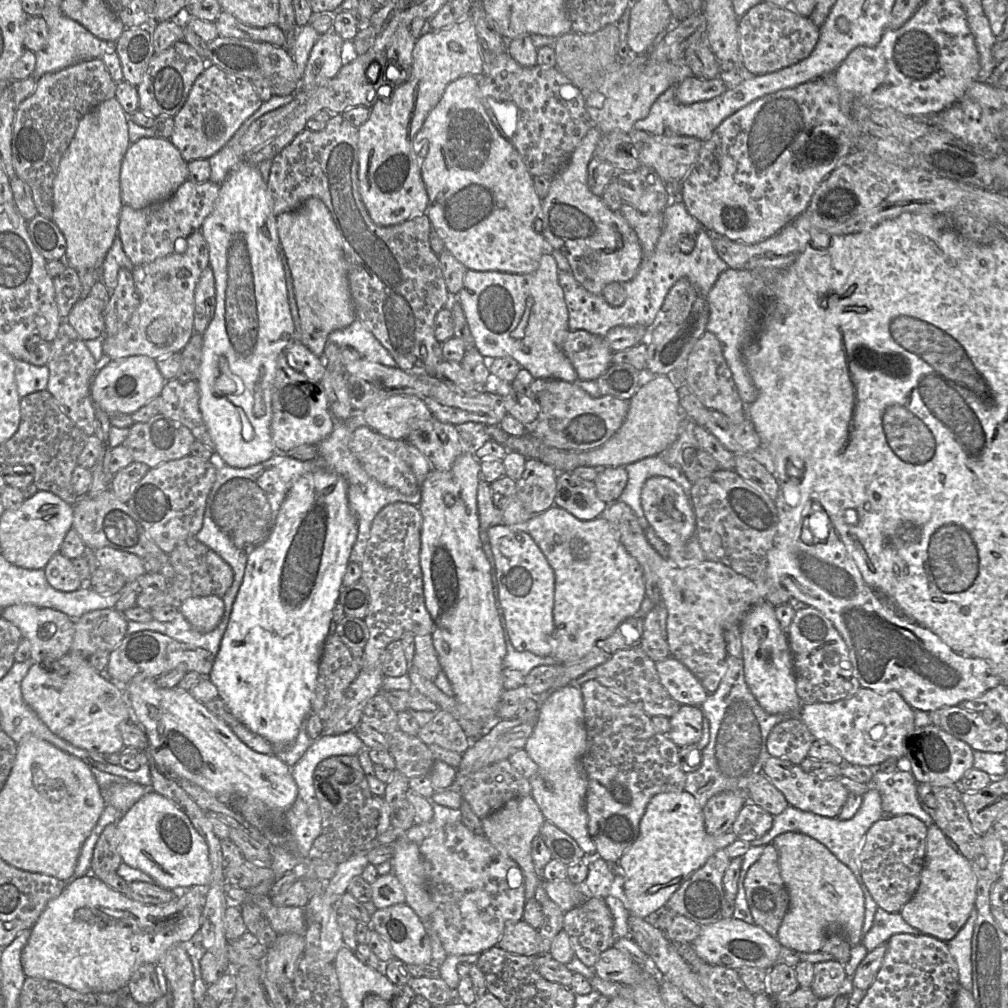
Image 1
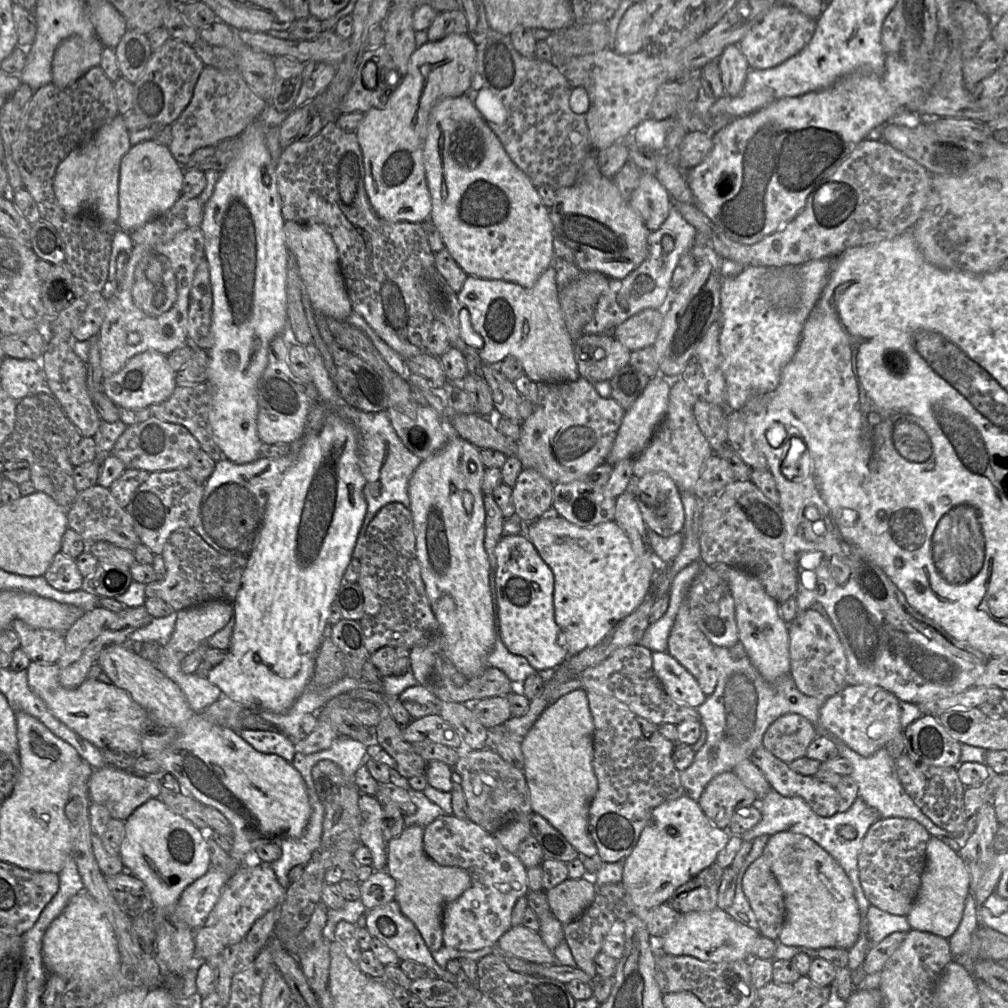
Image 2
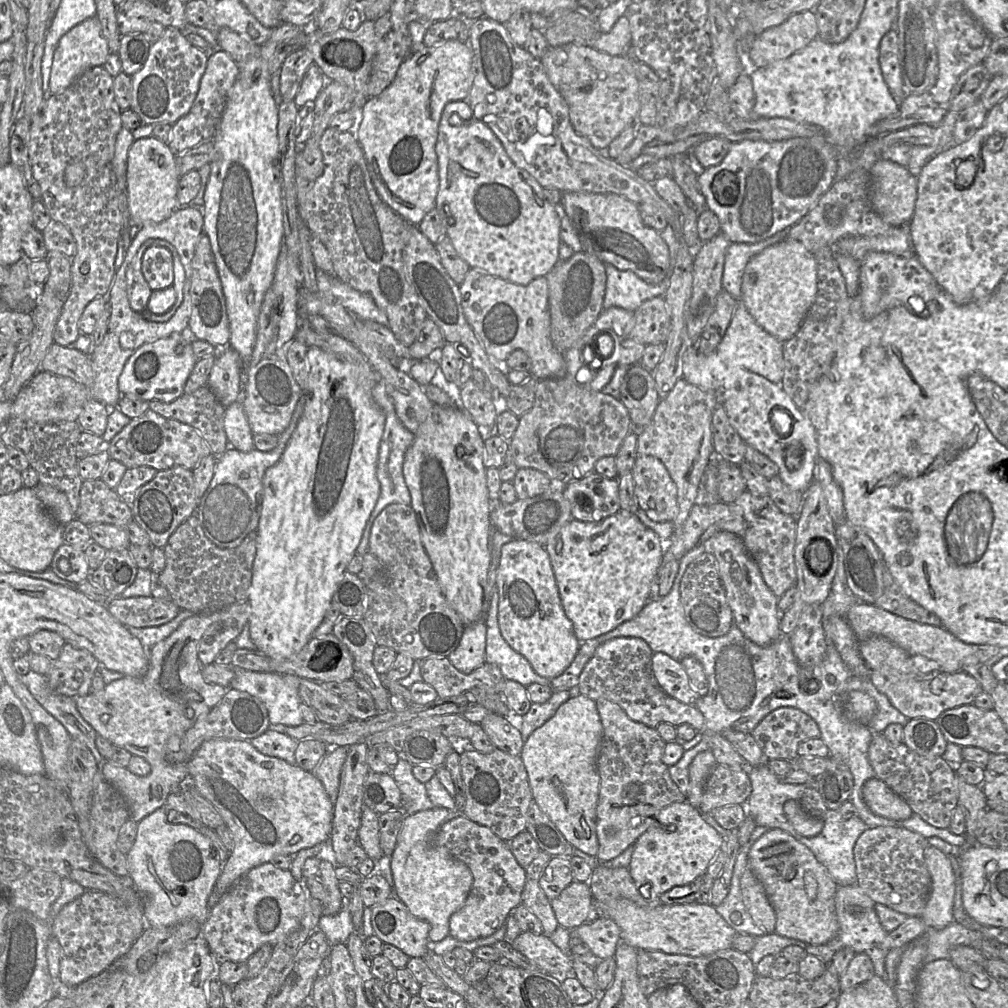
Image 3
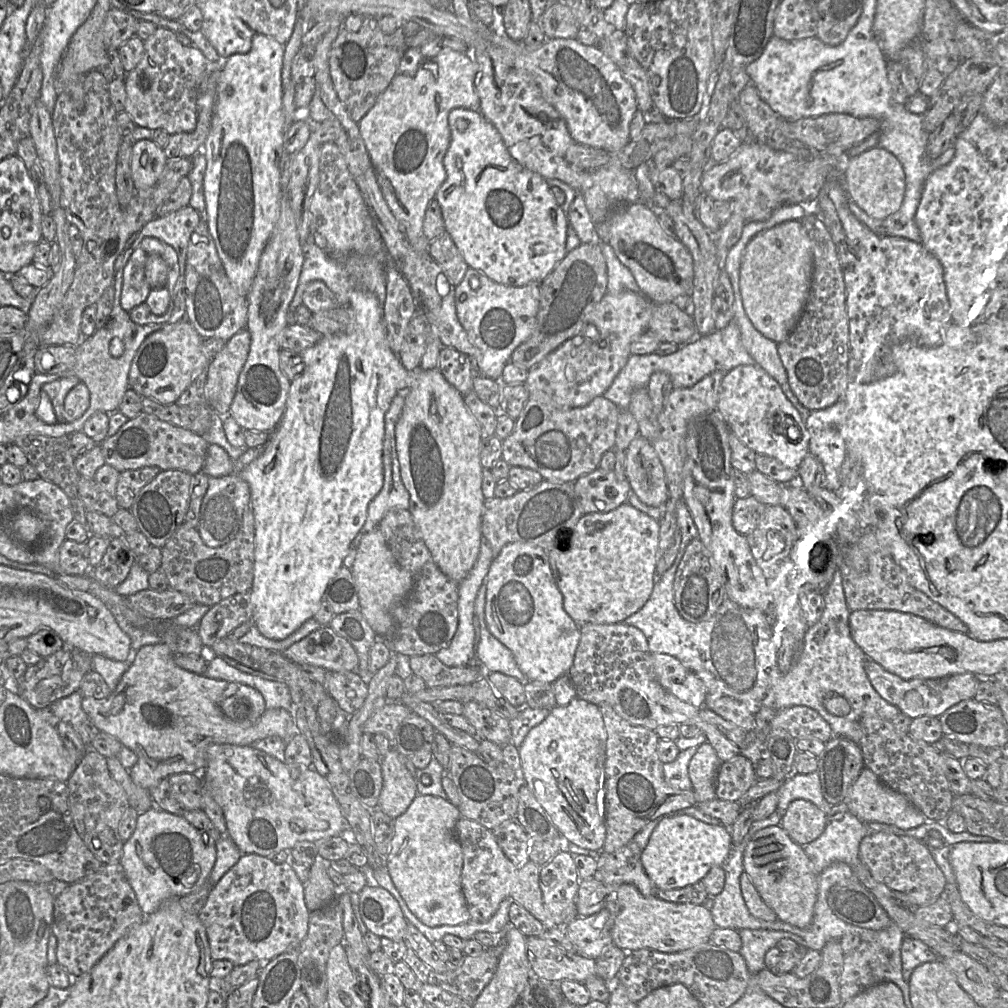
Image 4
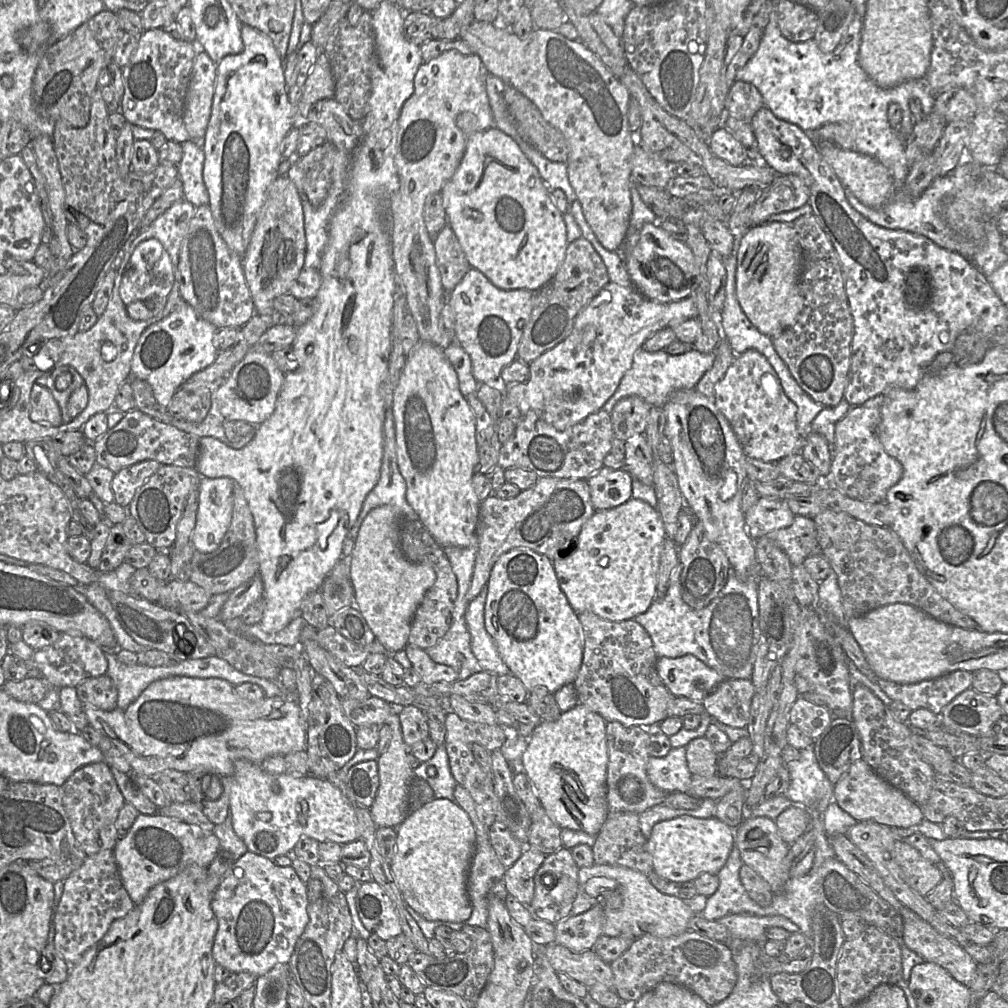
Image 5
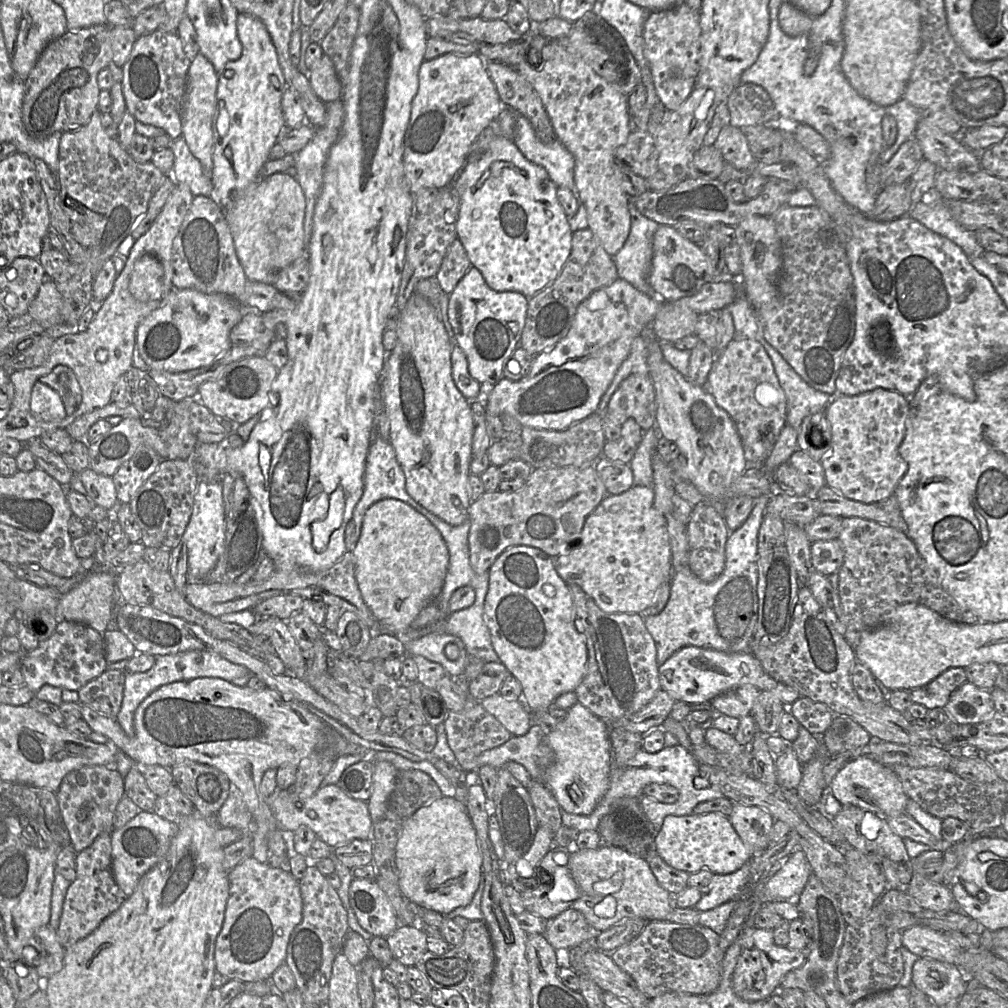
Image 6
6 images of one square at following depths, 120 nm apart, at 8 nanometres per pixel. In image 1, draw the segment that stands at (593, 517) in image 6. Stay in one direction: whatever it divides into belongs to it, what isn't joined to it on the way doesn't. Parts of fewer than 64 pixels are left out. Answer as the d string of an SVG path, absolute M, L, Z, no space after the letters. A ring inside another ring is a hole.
M552 506L533 516L524 527L555 575L556 639L550 656L562 664L575 662L586 656L597 642L611 636L624 620L638 613L645 597L642 567L627 552L607 519L582 521Z

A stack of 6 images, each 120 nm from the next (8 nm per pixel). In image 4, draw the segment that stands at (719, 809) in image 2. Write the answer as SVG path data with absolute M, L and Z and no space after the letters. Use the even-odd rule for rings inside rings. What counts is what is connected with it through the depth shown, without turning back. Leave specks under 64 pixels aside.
M741 754L727 761L720 761L715 783L715 798L738 801L755 778L751 761Z

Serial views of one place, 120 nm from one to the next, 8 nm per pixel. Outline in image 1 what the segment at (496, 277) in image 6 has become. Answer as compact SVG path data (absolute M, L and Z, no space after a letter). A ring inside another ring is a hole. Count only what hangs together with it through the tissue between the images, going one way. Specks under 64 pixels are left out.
M465 75L449 83L415 136L414 150L418 157L422 144L428 147L426 157L420 160L429 199L425 215L443 241L445 250L468 270L529 274L538 268L542 255L547 252L545 238L534 230L542 199L535 191L533 177L521 156L503 135L490 106L483 99L478 77Z

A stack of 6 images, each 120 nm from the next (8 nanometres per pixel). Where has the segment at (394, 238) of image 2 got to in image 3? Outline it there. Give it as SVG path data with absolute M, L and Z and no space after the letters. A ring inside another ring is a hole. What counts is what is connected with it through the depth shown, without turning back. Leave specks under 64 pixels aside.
M328 127L321 137L320 149L322 152L324 164L322 175L318 177L315 181L311 182L309 184L309 188L297 189L297 206L300 219L303 224L308 226L312 233L312 236L318 238L328 250L328 253L334 266L335 276L339 278L342 282L356 289L357 291L370 295L375 301L376 305L386 313L386 316L388 318L388 327L393 332L395 337L401 343L409 347L416 341L420 333L421 326L425 319L428 317L417 294L415 293L413 287L411 286L411 284L405 276L405 266L403 261L403 250L412 233L412 227L418 226L413 225L412 223L408 222L403 217L398 215L381 199L373 185L370 173L367 168L362 147L359 144L354 132L341 132L336 129Z

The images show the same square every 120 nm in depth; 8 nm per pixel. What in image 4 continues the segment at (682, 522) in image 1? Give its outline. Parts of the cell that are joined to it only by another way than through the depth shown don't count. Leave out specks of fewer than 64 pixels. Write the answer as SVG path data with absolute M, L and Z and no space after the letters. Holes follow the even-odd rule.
M638 436L625 452L626 479L631 492L645 505L664 508L670 501L665 470L653 446Z

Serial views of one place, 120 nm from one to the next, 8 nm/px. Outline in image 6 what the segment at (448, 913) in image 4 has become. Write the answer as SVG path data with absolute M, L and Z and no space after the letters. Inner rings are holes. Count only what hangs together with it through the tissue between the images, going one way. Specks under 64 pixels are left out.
M443 796L419 808L402 827L395 864L398 887L407 900L442 915L468 905L479 886L481 855L466 806Z

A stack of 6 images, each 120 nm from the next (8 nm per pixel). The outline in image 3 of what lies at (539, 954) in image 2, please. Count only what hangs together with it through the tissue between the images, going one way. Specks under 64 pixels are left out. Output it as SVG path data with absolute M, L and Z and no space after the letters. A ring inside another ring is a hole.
M521 932L512 942L512 947L526 958L534 961L545 972L561 983L573 974L573 959L564 954L544 934Z

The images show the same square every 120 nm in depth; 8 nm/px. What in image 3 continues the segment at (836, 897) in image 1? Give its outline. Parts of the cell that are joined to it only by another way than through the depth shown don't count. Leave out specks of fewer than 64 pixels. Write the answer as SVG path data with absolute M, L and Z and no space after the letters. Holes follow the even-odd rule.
M769 829L751 846L748 867L762 883L774 909L775 933L812 945L827 944L837 936L835 895L838 885L808 847L784 830Z

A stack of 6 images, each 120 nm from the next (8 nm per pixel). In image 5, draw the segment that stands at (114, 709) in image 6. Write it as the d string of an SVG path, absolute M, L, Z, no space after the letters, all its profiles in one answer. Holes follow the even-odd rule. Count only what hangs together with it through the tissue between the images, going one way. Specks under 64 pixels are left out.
M106 675L85 679L76 687L76 691L83 705L104 711L117 708L118 691L113 680Z

